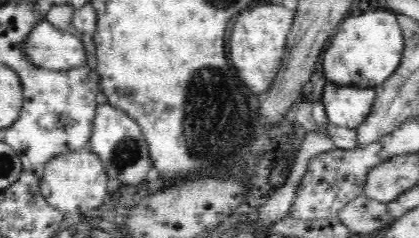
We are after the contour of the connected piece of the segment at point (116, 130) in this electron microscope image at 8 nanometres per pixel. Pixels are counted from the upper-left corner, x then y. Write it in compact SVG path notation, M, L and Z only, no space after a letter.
M108 102L98 105L92 120L92 131L86 149L101 159L109 180L117 180L121 186L141 186L153 171L153 161L150 156L148 144L136 120L125 111L112 107Z

